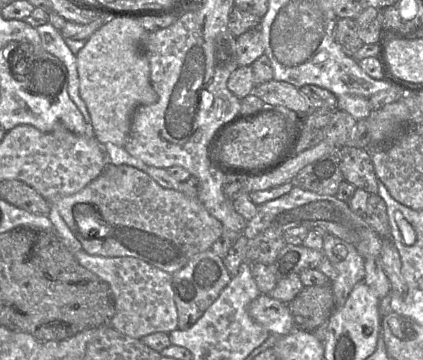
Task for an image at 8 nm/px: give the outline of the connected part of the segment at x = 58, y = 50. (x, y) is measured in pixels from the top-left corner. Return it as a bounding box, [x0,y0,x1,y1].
[35,22,92,125]

